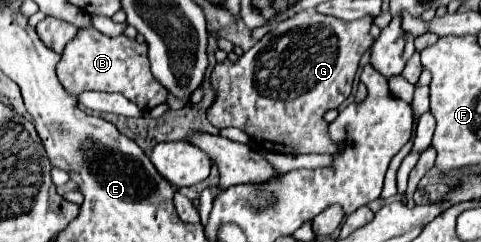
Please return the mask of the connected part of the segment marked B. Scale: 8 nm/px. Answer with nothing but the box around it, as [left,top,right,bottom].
[56,27,166,111]

